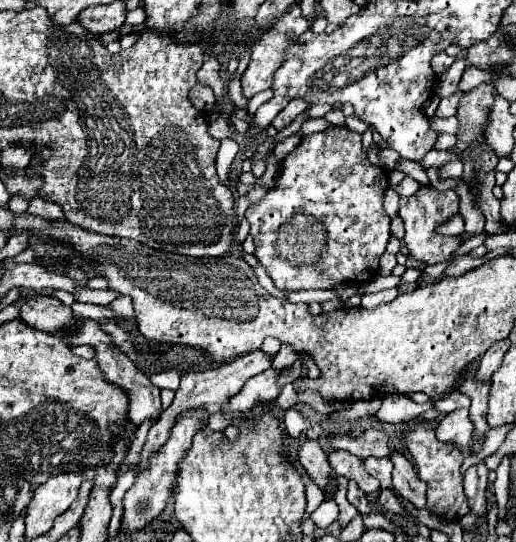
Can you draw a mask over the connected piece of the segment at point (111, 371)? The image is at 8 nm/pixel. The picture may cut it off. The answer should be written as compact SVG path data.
M87 322L87 326L83 326L83 330L79 330L79 334L75 334L75 338L67 338L67 344L91 344L97 352L97 362L105 374L105 378L109 380L109 384L121 388L127 396L129 396L129 420L139 426L139 422L145 422L149 418L159 416L161 410L161 400L159 400L159 388L155 388L149 382L149 376L139 372L135 368L135 364L127 358L127 354L123 354L119 348L107 344L113 342L113 338L109 334L105 334L103 330L99 330L99 326L91 326L91 322Z

